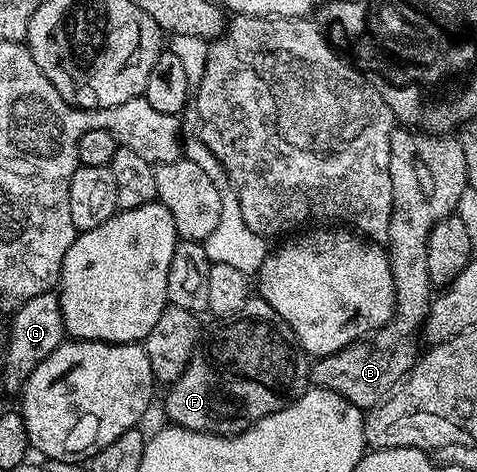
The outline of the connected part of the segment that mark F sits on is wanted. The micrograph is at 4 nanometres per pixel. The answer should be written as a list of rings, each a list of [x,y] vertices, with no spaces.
[[[252,295],[232,316],[218,319],[210,330],[201,334],[186,369],[167,389],[166,421],[197,433],[216,433],[220,437],[232,437],[250,429],[260,419],[288,407],[310,385],[311,358],[302,350],[292,327],[261,295]]]

